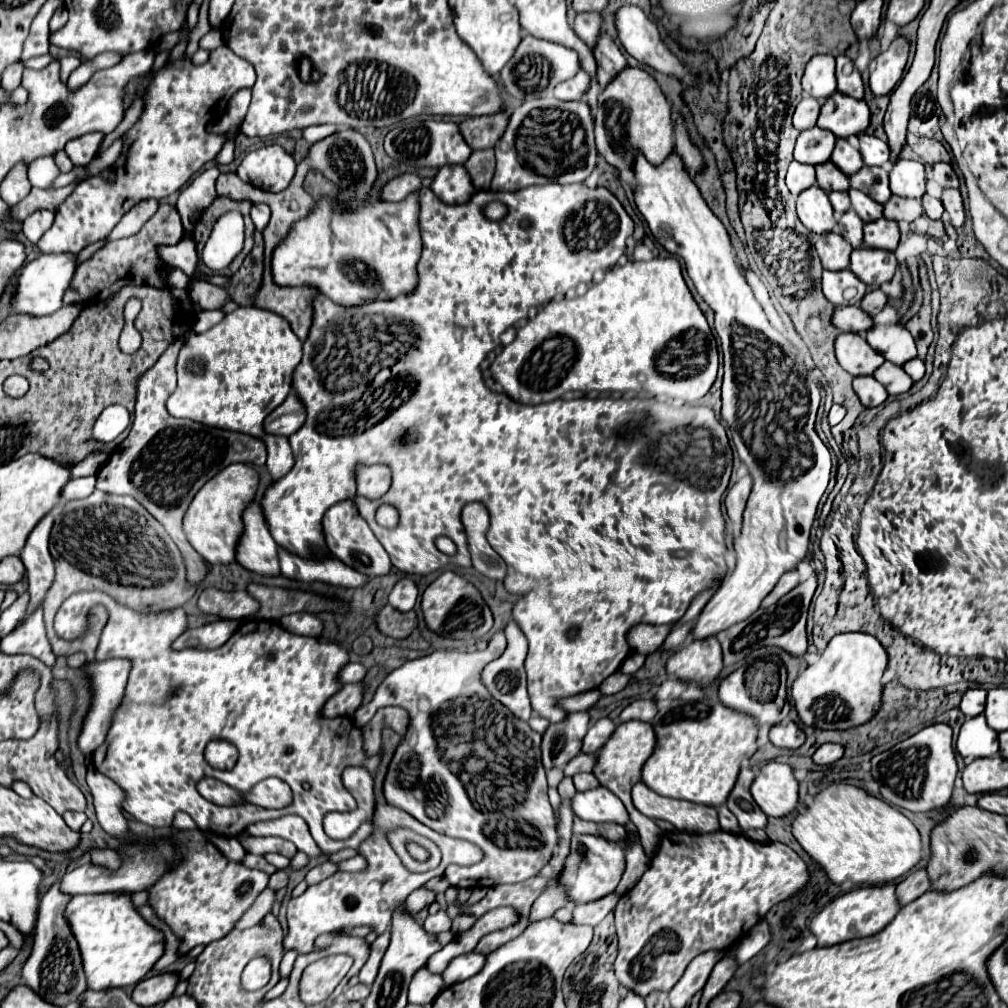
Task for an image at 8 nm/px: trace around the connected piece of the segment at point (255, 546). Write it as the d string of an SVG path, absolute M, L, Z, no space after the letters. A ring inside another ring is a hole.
M250 501L242 513L244 531L238 539L236 547L236 561L258 575L264 577L278 577L280 575L280 561L278 561L278 545L274 543L268 527L264 523L260 505Z

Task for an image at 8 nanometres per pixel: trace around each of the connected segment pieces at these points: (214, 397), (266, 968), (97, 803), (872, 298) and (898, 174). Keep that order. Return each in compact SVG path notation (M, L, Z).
M238 307L228 313L218 325L200 335L190 335L180 349L178 357L178 387L168 399L168 413L184 417L196 423L204 423L218 429L242 431L252 437L266 437L262 423L270 411L274 411L292 389L292 373L302 359L302 341L290 329L290 323L266 309Z
M254 957L244 973L242 973L242 979L246 983L246 989L260 989L268 983L268 975L270 975L270 961L268 957Z
M92 765L88 767L86 783L90 787L96 817L102 829L108 831L110 835L124 835L128 831L126 819L122 815L122 803L126 799L126 793L122 793L122 789L110 777L100 773Z
M872 289L870 293L866 293L866 295L862 297L860 307L862 307L870 317L874 317L876 313L882 311L882 307L886 305L886 301L888 301L888 297L886 297L880 289Z
M906 159L894 161L890 171L890 189L894 195L920 199L924 195L924 185L926 185L926 175L922 163Z

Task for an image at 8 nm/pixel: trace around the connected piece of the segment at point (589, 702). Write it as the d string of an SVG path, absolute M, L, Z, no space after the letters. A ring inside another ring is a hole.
M594 689L594 691L588 691L588 693L582 693L582 695L574 695L574 697L566 697L560 701L560 707L562 711L566 713L572 713L572 711L588 711L598 699L600 699L600 691Z

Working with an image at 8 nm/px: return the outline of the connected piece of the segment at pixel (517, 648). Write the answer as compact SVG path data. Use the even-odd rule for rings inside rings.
M510 619L508 625L504 627L504 635L508 639L506 653L502 657L498 657L496 661L488 663L482 669L480 679L496 701L500 701L504 707L508 707L522 721L528 721L530 715L532 715L532 705L530 705L530 697L528 697L528 691L526 691L526 673L524 673L524 657L526 657L526 649L528 649L526 639L524 639L524 633L520 631L520 627L514 619Z

